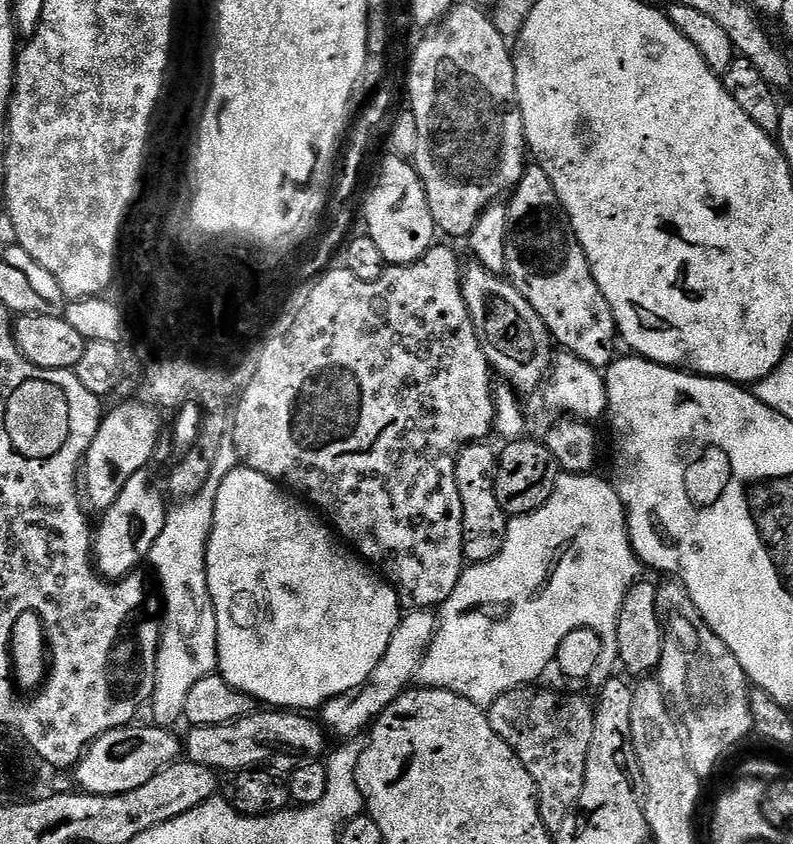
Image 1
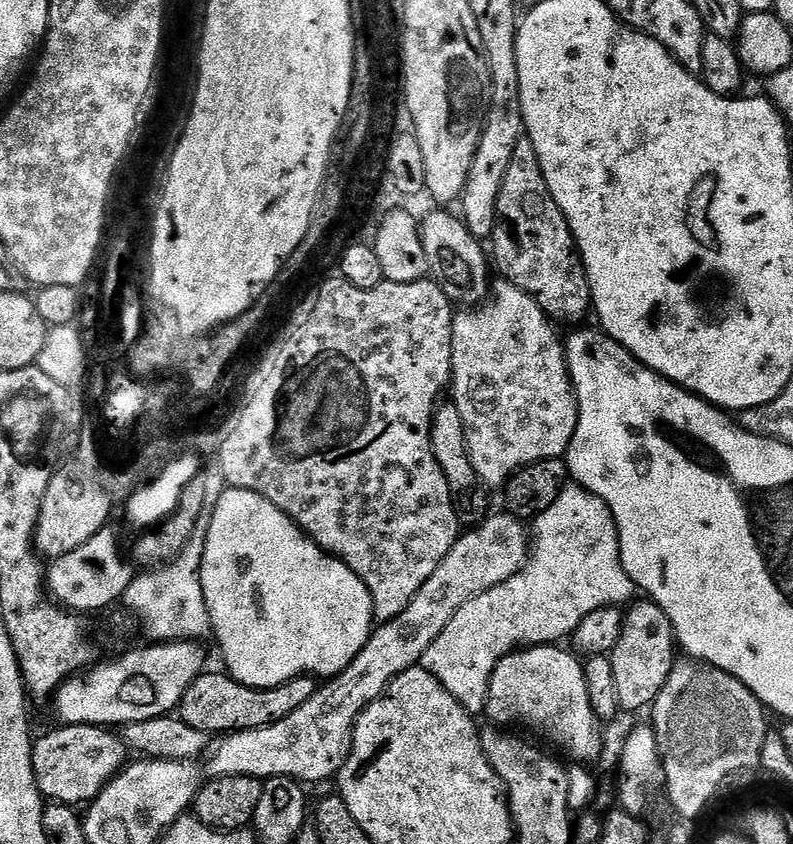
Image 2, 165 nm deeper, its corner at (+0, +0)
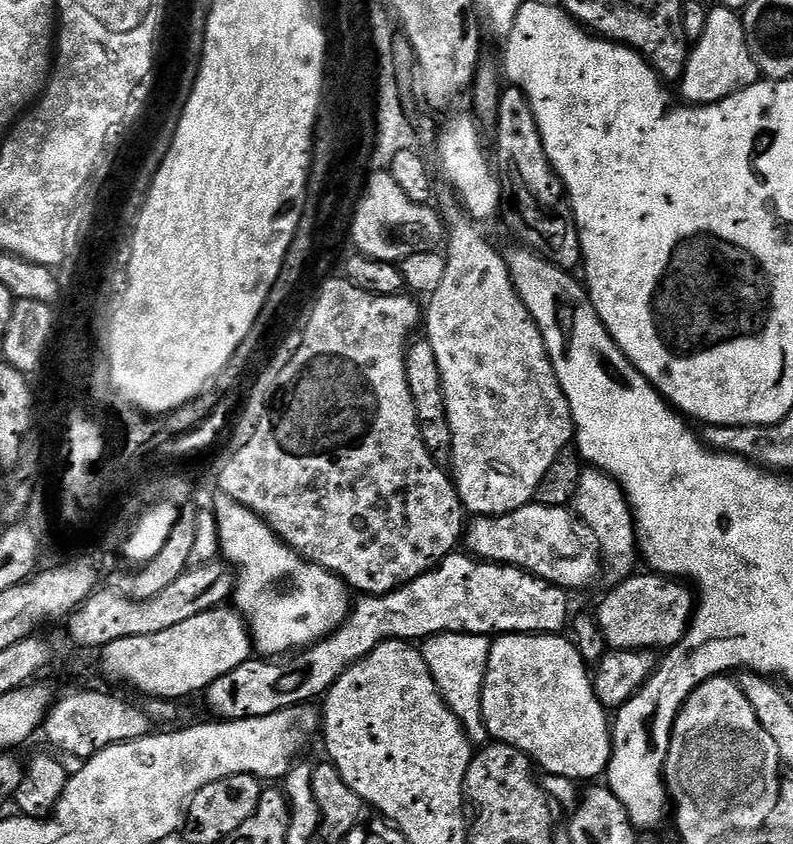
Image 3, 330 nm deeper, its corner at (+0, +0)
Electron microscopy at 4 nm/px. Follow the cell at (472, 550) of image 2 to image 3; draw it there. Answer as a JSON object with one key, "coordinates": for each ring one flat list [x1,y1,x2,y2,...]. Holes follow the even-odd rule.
{"coordinates":[[533,502,506,515,478,516,464,536,467,551,481,560,526,569,565,590,584,588,602,572,602,553,596,536,567,507,547,507]]}

